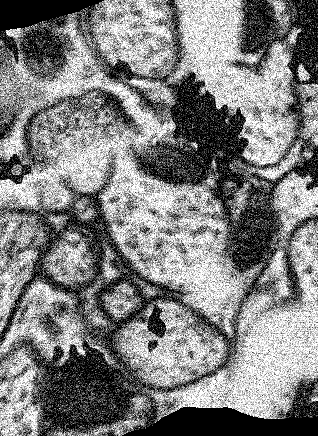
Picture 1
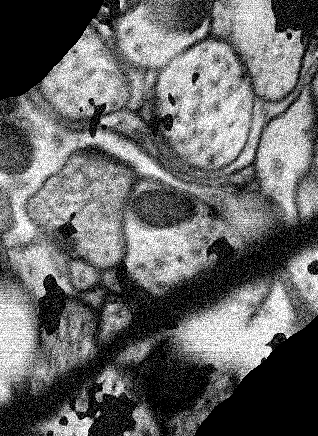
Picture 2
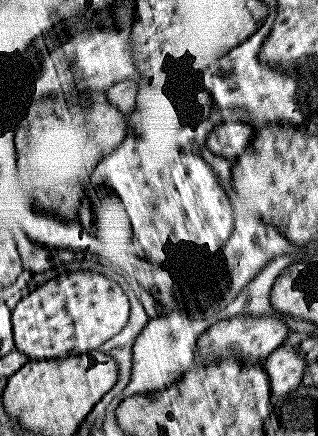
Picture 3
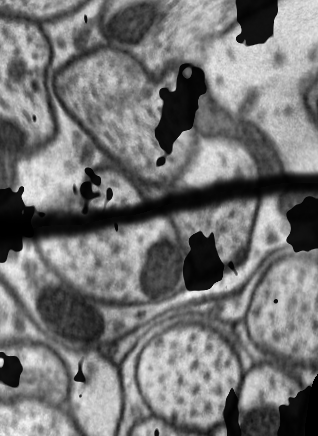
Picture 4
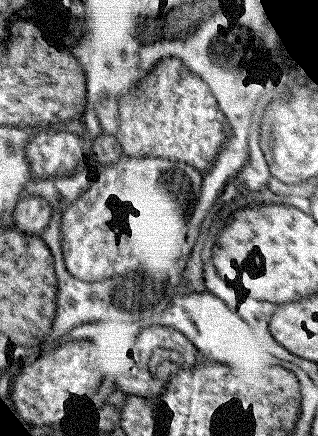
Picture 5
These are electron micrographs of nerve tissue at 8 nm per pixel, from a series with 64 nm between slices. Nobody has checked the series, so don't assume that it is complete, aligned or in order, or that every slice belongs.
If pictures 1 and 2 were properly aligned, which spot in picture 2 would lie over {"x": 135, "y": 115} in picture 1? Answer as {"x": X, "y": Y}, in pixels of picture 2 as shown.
{"x": 119, "y": 153}

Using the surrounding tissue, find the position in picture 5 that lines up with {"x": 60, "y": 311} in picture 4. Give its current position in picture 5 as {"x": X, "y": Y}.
{"x": 130, "y": 295}

